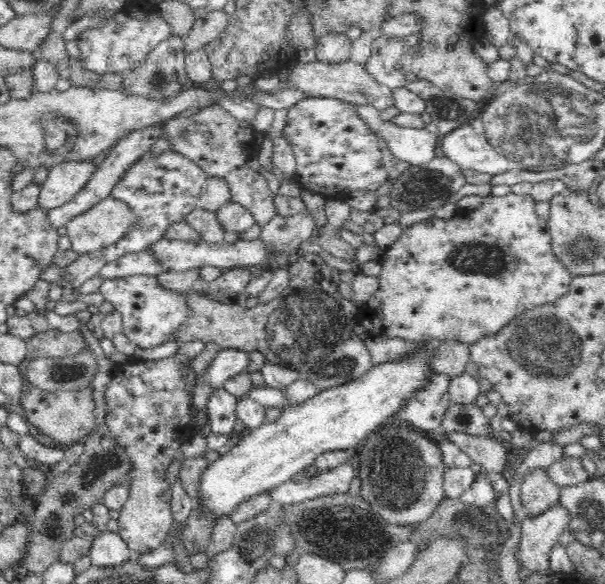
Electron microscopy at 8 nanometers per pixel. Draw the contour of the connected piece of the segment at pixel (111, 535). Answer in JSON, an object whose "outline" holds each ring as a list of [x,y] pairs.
{"outline":[[[106,529],[91,543],[88,550],[92,565],[112,566],[133,557],[128,543],[118,531]]]}

